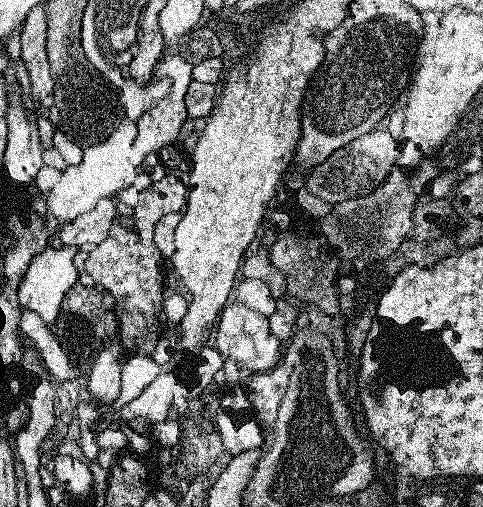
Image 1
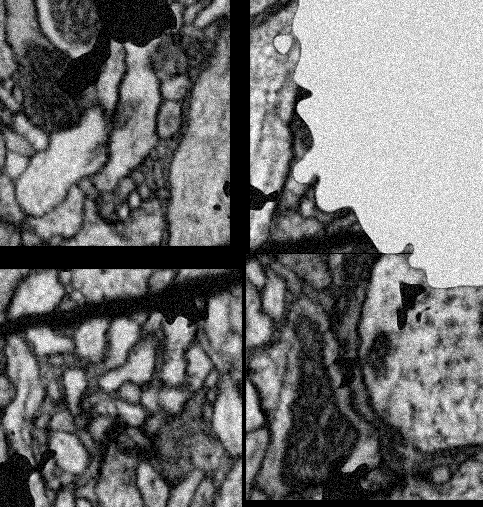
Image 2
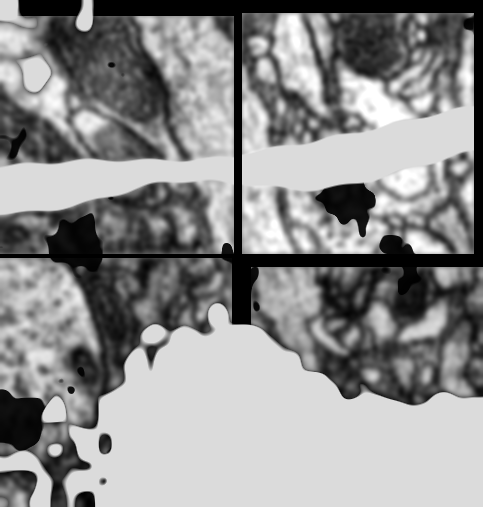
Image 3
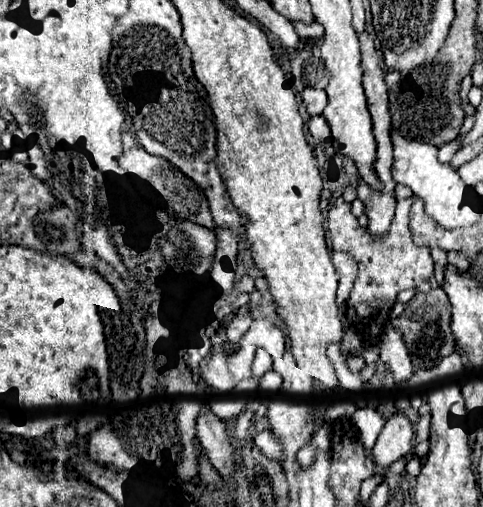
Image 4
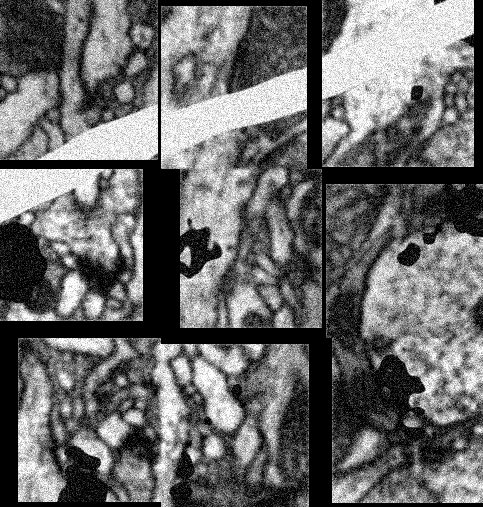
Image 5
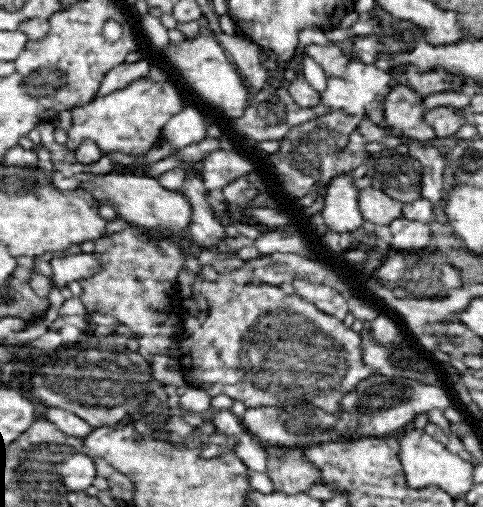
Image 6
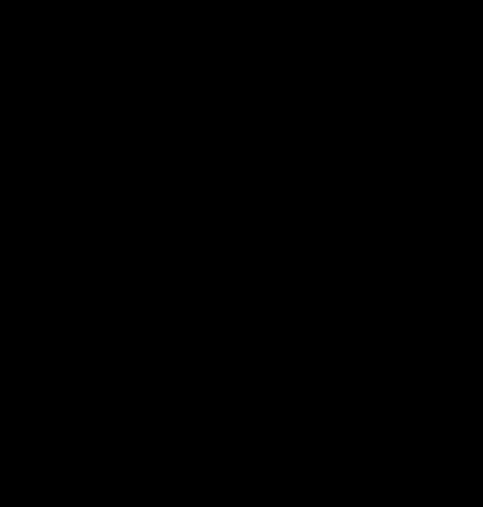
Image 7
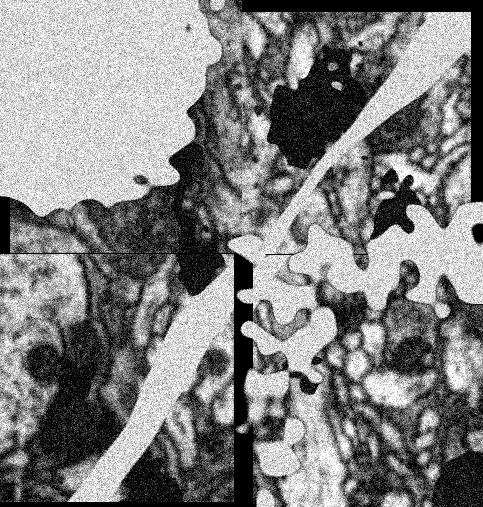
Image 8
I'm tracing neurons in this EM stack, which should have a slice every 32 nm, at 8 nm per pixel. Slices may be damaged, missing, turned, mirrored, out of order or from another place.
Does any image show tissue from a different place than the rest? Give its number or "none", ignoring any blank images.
6

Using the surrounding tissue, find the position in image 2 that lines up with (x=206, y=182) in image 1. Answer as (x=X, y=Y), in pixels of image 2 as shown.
(x=185, y=210)

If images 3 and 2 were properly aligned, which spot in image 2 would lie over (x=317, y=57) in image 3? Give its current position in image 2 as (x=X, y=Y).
(x=116, y=112)

